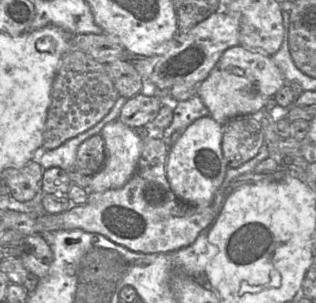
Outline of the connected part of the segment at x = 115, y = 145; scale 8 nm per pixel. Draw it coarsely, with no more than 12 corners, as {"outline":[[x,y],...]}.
{"outline":[[119,119],[100,135],[105,162],[90,192],[123,187],[136,171],[144,141]]}

